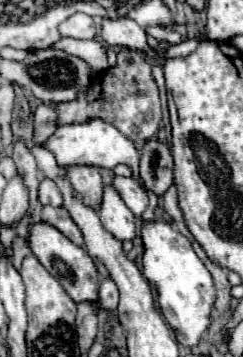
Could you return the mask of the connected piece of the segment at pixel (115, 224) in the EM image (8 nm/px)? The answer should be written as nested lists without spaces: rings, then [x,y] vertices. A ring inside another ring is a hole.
[[[104,185],[102,195],[102,207],[100,207],[100,221],[102,225],[120,241],[132,241],[136,235],[136,223],[132,211],[124,205],[118,191],[114,191],[114,185]]]

